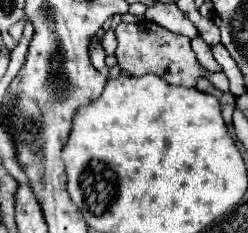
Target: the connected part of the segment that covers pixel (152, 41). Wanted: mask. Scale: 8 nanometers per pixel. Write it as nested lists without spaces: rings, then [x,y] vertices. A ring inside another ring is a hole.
[[[144,19],[140,23],[124,23],[122,21],[116,27],[116,37],[118,37],[118,49],[116,49],[118,65],[128,75],[140,77],[140,75],[146,75],[146,73],[156,73],[166,83],[182,85],[182,87],[194,87],[198,77],[206,77],[208,81],[212,81],[212,85],[216,89],[220,89],[222,93],[230,93],[226,75],[222,71],[220,73],[208,73],[198,63],[198,59],[196,59],[196,55],[190,47],[190,39],[184,37],[184,35],[176,35],[176,33],[164,29],[162,25]]]

